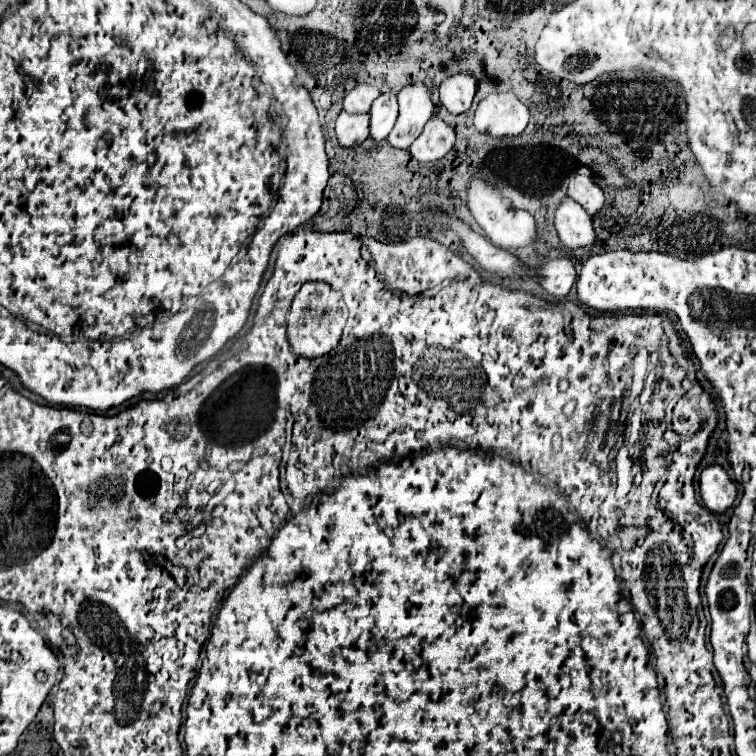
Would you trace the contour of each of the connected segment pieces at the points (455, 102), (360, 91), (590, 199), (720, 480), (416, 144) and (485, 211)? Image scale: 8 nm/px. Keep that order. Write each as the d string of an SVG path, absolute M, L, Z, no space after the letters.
M456 74L440 84L440 102L452 114L462 114L470 108L476 92L476 80L468 74Z
M358 84L354 86L344 98L344 110L350 114L366 114L372 102L378 98L380 90L372 84Z
M576 174L570 180L568 196L572 200L576 200L590 216L596 216L604 206L604 194L602 194L600 186L594 184L588 174Z
M710 464L702 470L702 474L700 474L700 498L702 498L704 506L714 514L720 514L734 504L736 486L728 478L728 474L722 470L722 466Z
M430 118L422 134L412 142L410 154L418 162L436 162L452 150L454 140L456 134L446 122L442 122L440 118Z
M474 178L470 188L468 188L468 208L472 212L472 216L476 218L476 222L482 226L484 234L492 240L492 244L500 246L500 248L526 248L526 246L532 246L538 238L538 230L536 230L536 220L530 212L526 210L518 210L510 204L508 198L504 198L502 194L498 194L496 186L490 186L486 184L484 180L480 178Z

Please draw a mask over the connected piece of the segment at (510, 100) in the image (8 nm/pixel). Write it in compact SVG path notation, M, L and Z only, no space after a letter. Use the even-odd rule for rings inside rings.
M510 92L490 94L474 112L474 128L490 136L518 136L528 124L528 108Z

